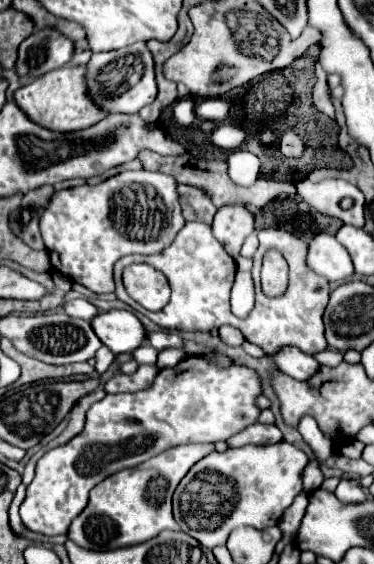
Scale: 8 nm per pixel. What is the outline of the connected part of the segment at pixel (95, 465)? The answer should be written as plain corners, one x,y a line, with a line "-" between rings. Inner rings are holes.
187,356
173,368
159,370
155,382
147,390
139,390
135,394
113,394
105,396
103,400
95,402
87,410
85,428
81,434
77,434
73,440
69,440
63,446
57,446
41,456
37,462
35,478
27,486
27,498
21,504
21,520
23,524
39,534
45,536
57,536
67,534
73,518
81,514
81,510
87,506
89,490
105,480
107,476
125,470
129,466
137,466
167,448
189,444
189,442
225,442
231,436
239,434
247,426
255,424
261,408
255,404
255,400
261,396
261,378
257,372
243,368
243,366
229,366
221,368
209,360
209,356

